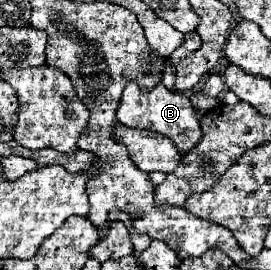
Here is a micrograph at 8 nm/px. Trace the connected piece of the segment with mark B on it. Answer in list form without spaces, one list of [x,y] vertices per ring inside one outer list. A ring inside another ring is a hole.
[[[128,83],[122,93],[122,103],[116,111],[116,119],[126,127],[148,129],[168,137],[174,143],[174,147],[180,149],[180,155],[186,155],[188,151],[192,151],[192,147],[196,147],[202,139],[200,119],[196,117],[196,111],[192,109],[190,99],[184,93],[168,91],[164,85],[156,85],[152,91],[142,91],[136,83]]]

